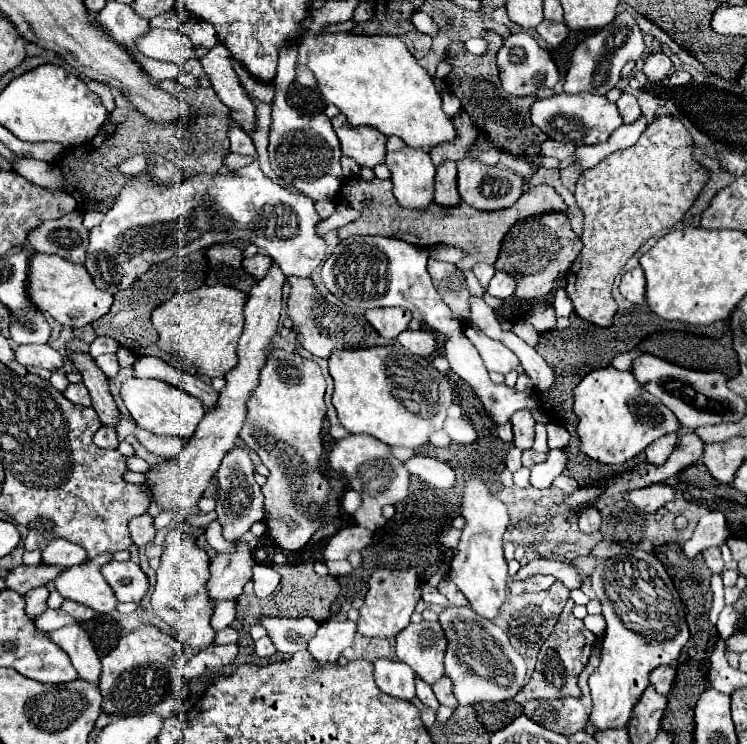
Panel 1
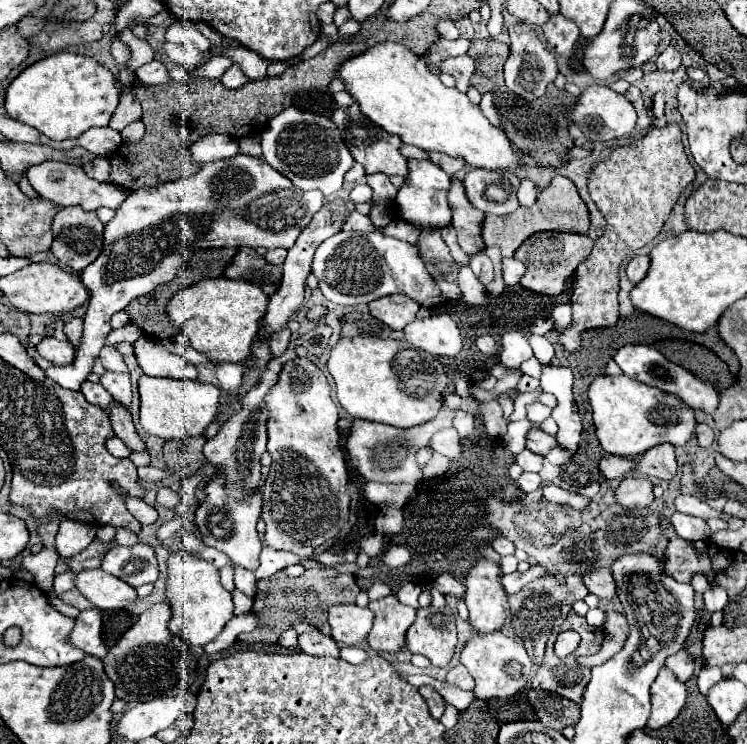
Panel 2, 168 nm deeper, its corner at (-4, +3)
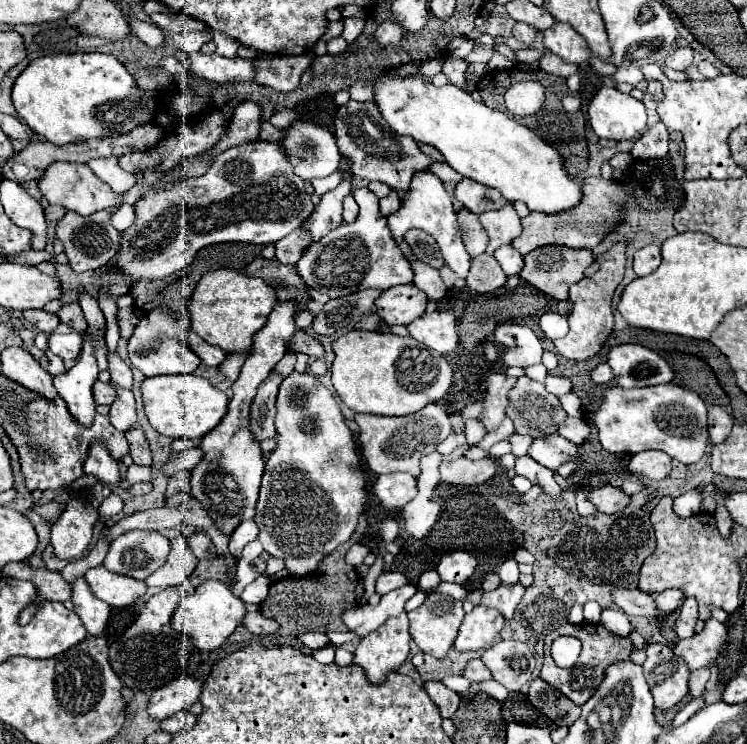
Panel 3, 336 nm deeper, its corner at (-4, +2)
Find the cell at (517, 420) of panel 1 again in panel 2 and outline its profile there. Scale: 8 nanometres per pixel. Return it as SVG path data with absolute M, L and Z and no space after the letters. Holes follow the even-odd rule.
M531 430L531 434L527 436L527 448L539 456L545 456L549 450L557 448L557 440L541 430Z

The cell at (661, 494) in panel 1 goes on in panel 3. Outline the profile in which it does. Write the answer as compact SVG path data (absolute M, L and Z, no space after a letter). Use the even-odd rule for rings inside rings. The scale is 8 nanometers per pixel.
M613 485L593 489L589 493L589 499L597 505L597 511L601 513L617 513L629 507L631 503L631 495L621 491L621 487L613 487Z

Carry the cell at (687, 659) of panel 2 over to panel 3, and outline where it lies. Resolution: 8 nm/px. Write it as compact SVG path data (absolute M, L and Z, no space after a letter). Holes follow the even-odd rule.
M709 619L701 633L697 633L691 639L679 641L673 647L673 651L675 651L675 655L683 657L689 671L695 671L717 659L719 649L725 643L725 639L727 639L725 625L715 619Z

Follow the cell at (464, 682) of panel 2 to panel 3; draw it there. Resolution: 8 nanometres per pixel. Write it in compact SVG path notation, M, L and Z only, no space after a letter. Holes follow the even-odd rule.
M471 659L461 675L469 681L487 681L487 679L491 679L491 673L485 669L481 659Z

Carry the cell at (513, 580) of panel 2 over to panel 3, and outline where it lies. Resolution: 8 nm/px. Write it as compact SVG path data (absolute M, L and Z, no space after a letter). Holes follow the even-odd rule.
M501 583L495 591L483 593L481 603L489 605L489 607L495 607L497 611L503 613L505 619L511 619L513 611L515 611L525 591L526 589L521 583L515 583L515 585L503 585ZM497 601L499 601L499 605L497 605Z

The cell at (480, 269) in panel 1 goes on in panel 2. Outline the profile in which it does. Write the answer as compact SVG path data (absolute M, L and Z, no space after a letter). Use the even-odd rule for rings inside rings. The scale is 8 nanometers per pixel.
M485 254L473 256L473 260L471 260L469 266L471 266L471 270L475 272L475 276L479 278L479 282L483 286L487 286L487 284L493 282L493 262Z

